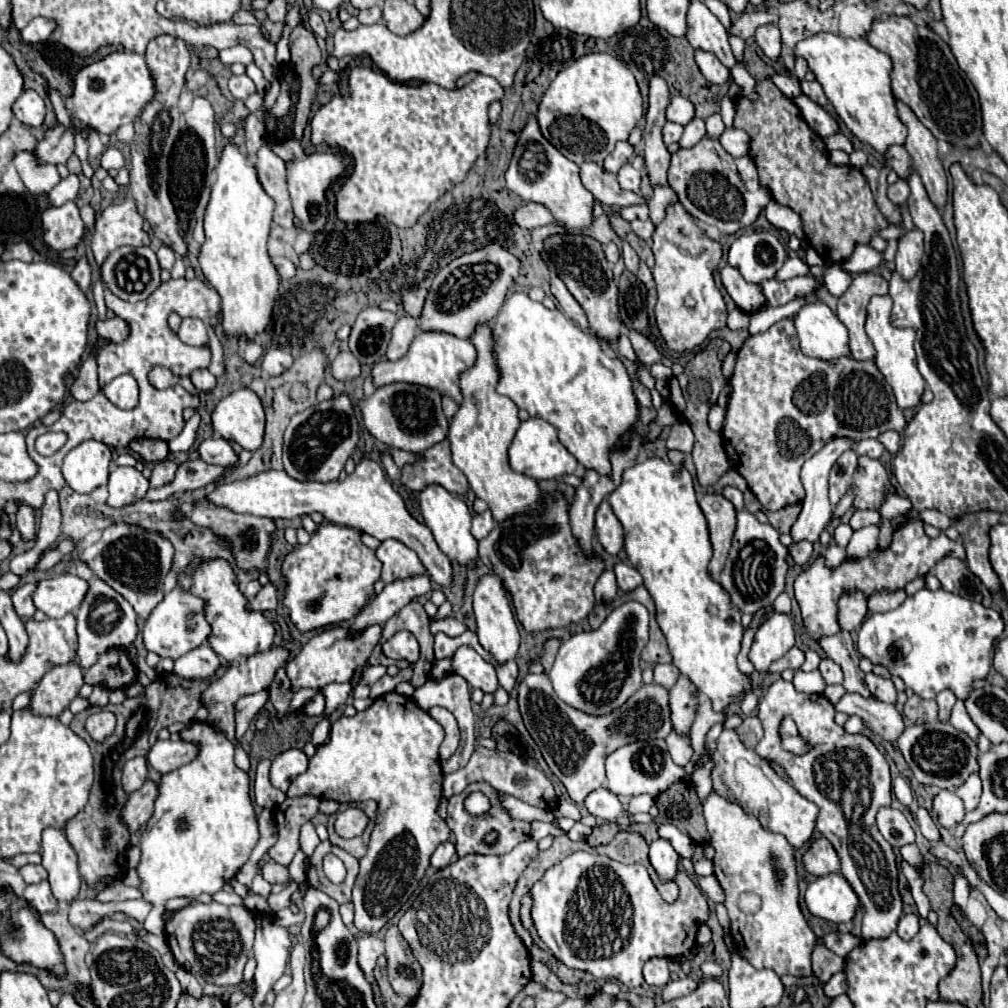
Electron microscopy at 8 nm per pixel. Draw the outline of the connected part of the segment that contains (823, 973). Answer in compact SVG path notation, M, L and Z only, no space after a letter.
M819 936L819 940L817 940L815 950L813 950L811 956L813 956L813 974L819 976L819 980L821 980L823 984L825 984L835 972L843 970L843 966L845 966L843 958L839 958L835 952L831 952L831 950L825 946L825 942L823 942L821 936Z

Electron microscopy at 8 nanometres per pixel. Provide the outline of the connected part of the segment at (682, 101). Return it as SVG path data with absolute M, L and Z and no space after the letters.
M673 96L669 100L669 106L667 106L667 120L669 122L675 122L675 124L681 124L681 126L687 126L695 116L695 106L689 98L683 98L683 96Z

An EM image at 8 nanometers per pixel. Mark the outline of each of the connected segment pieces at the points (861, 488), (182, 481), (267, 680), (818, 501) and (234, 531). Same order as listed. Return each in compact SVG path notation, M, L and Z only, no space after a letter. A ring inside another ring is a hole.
M859 456L859 470L855 472L853 492L855 492L855 508L875 508L883 502L883 492L891 490L893 486L887 480L887 472L879 460Z
M187 460L177 468L175 480L169 486L157 488L157 490L149 490L145 500L165 500L177 492L189 492L189 490L197 490L197 488L207 488L211 484L215 484L223 474L227 472L225 466L213 466L199 460Z
M273 646L267 652L259 652L255 656L241 658L233 666L229 666L229 670L223 674L223 678L219 678L219 682L213 682L207 688L207 694L203 694L203 704L209 708L209 722L219 726L219 730L223 730L223 734L227 734L227 738L233 744L239 746L235 738L235 702L245 694L255 694L263 688L269 688L275 680L277 670L283 668L287 660L289 660L289 650L285 646Z
M839 436L839 438L833 438L829 440L815 456L811 456L803 468L801 468L801 482L805 486L805 500L803 500L803 510L797 518L797 522L793 524L791 528L791 536L795 542L799 540L809 540L809 542L815 542L819 538L819 534L823 532L823 528L827 526L827 522L831 520L831 504L829 504L829 498L827 498L827 480L829 480L829 470L831 466L837 462L837 458L847 450L847 448L855 448L857 442L853 438L847 438L847 436Z
M201 498L193 504L195 508L191 510L191 520L197 526L205 526L211 528L217 536L225 536L231 542L231 550L235 554L235 560L239 564L239 568L243 570L253 570L253 568L265 568L265 554L269 548L269 534L275 530L275 524L269 518L259 518L259 516L251 516L251 514L237 514L229 508L217 506L207 498Z

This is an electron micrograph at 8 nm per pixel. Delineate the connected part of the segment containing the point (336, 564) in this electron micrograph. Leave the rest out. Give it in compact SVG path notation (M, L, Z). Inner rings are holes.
M321 524L309 544L297 546L287 554L283 574L287 578L283 604L289 610L291 622L301 632L307 632L353 620L373 596L373 584L381 574L381 562L371 548L361 544L361 534L357 530L337 524Z

